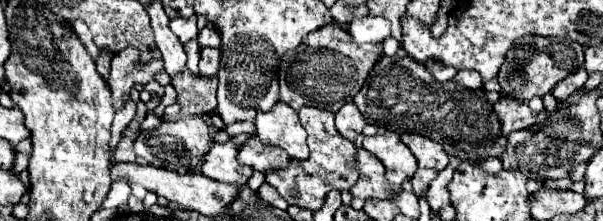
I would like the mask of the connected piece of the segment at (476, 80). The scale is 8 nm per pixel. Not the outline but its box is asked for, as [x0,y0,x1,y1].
[452,70,483,90]

